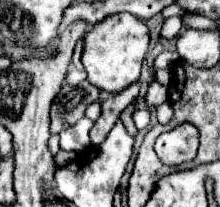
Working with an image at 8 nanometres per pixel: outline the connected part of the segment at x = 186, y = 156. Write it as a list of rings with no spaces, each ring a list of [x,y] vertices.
[[[181,123],[155,141],[155,153],[165,165],[181,165],[195,159],[199,147],[199,129],[193,123]]]

